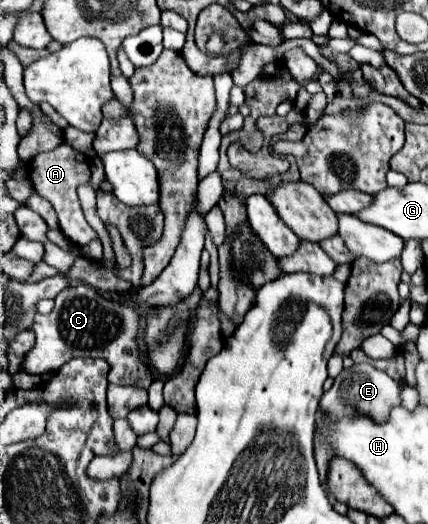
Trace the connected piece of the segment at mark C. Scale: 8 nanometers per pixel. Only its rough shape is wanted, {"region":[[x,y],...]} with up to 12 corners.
{"region":[[84,283],[36,313],[24,371],[102,357],[110,383],[148,389],[132,305]]}

